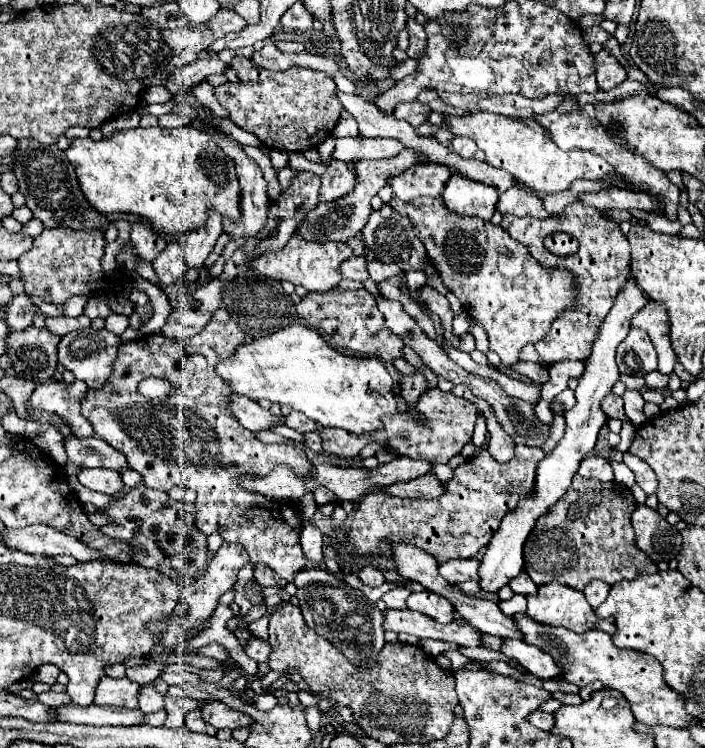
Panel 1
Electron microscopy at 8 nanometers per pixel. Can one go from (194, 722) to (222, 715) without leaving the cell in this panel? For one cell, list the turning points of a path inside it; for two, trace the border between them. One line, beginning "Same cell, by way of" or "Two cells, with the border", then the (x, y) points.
Two cells, with the border (200, 708), (202, 718), (207, 723), (209, 723), (209, 725), (212, 725), (216, 730)

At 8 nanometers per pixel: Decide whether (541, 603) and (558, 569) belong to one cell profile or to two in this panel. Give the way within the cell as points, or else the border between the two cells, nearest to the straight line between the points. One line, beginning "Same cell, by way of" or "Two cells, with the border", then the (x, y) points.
Two cells, with the border (538, 586), (546, 585), (550, 582), (559, 582), (563, 585), (568, 585), (570, 588), (583, 591)

